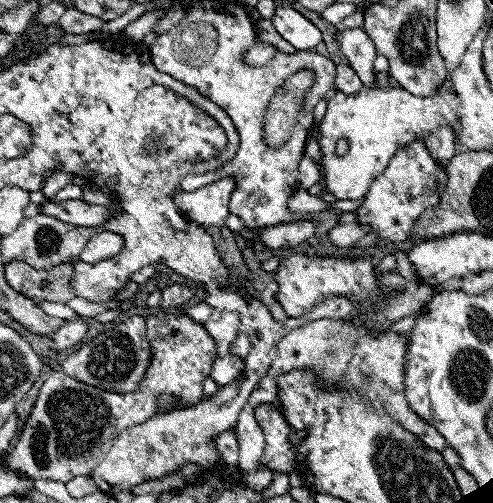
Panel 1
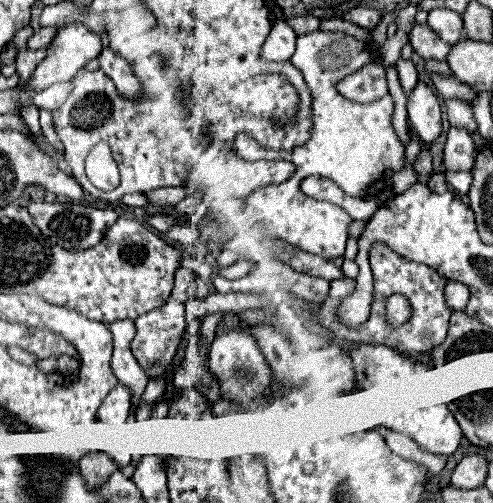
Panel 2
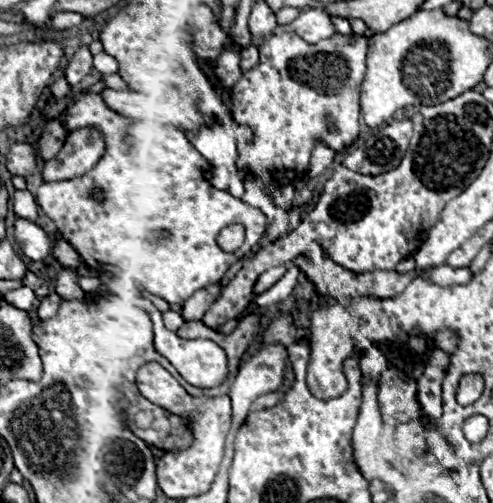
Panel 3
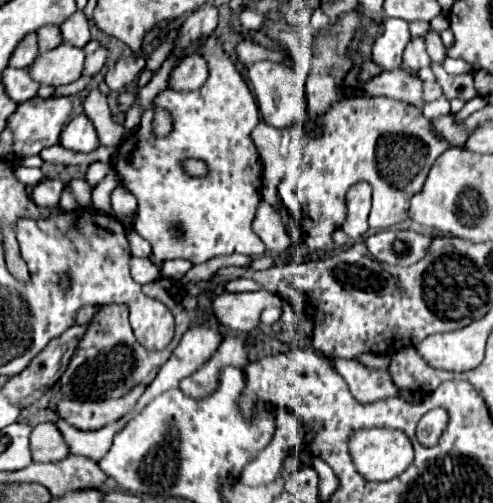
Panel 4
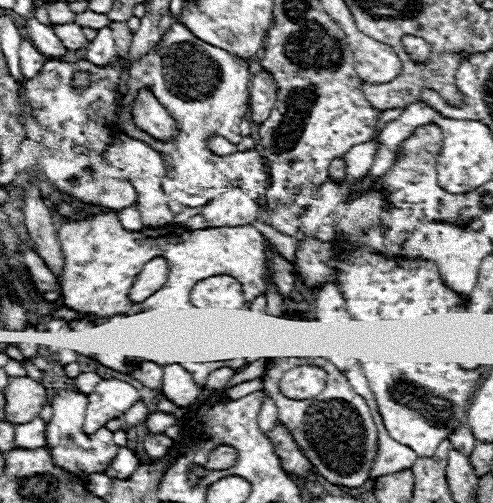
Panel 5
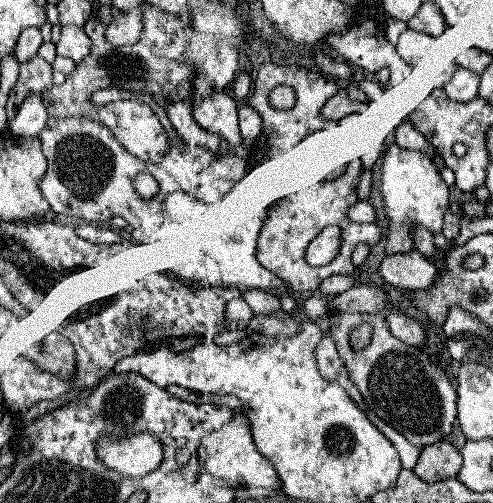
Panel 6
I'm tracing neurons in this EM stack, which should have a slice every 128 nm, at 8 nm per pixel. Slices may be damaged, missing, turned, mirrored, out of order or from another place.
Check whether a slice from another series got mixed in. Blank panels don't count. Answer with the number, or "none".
none

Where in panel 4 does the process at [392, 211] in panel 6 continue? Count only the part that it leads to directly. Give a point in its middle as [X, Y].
[79, 137]

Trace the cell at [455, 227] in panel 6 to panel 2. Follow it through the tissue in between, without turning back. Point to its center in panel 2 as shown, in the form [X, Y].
[437, 184]

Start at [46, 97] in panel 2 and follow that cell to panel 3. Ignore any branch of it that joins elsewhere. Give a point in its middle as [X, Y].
[314, 26]

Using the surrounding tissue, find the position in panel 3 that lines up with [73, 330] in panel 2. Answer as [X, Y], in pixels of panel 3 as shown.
[443, 245]

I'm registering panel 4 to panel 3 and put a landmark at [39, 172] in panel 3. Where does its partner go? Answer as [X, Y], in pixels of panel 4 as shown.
[125, 77]

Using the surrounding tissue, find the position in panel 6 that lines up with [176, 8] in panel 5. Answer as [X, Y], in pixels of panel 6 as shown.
[19, 119]

